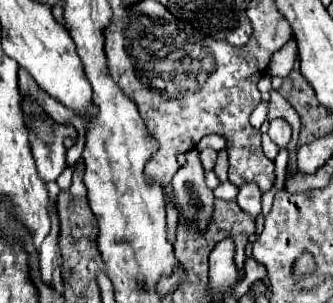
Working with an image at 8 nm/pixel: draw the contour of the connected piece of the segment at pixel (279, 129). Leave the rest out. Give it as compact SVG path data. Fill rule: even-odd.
M271 120L271 126L269 126L269 138L279 146L279 148L285 148L291 140L291 126L285 122L285 120Z

